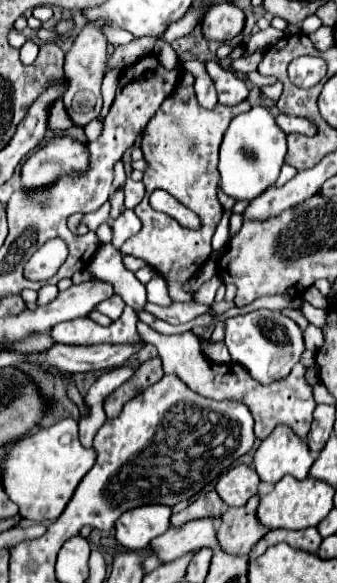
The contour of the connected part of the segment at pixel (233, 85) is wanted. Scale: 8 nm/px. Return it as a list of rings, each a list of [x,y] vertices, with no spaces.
[[[205,62],[205,66],[207,66],[207,72],[215,84],[221,104],[233,106],[233,104],[239,104],[247,98],[249,90],[247,90],[245,82],[241,78],[237,78],[231,70],[221,68],[217,62]]]

